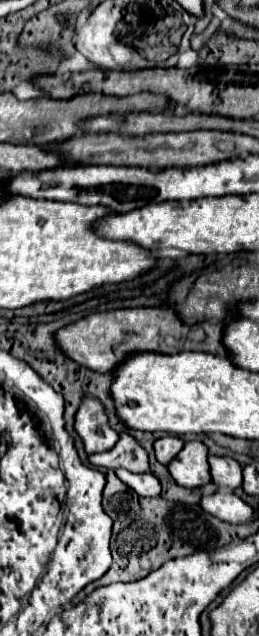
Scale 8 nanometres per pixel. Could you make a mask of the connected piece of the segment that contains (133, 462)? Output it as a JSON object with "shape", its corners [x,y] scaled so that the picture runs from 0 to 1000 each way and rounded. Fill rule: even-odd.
{"shape":[[[467,681],[459,693],[452,693],[452,700],[436,706],[344,715],[344,725],[367,734],[405,734],[405,737],[483,734],[483,737],[498,737],[514,744],[575,741],[568,709],[498,681]]]}

